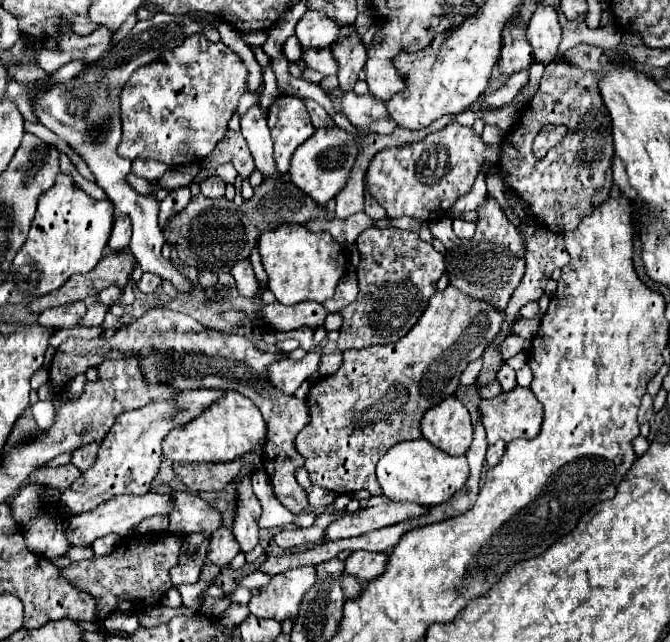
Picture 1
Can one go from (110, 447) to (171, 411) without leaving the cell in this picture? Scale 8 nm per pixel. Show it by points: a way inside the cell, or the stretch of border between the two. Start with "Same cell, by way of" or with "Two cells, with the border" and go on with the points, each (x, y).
Same cell, by way of (142, 422)

